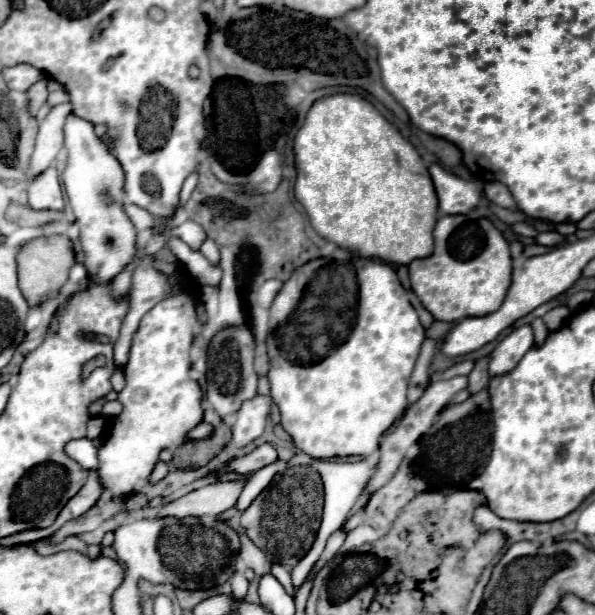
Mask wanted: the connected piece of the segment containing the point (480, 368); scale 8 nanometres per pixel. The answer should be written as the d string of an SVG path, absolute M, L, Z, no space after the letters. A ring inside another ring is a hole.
M482 357L482 359L476 361L472 373L468 375L468 379L470 379L468 393L474 395L476 391L482 391L482 389L488 387L488 381L490 381L490 377L488 377L488 361L490 361L490 357Z

